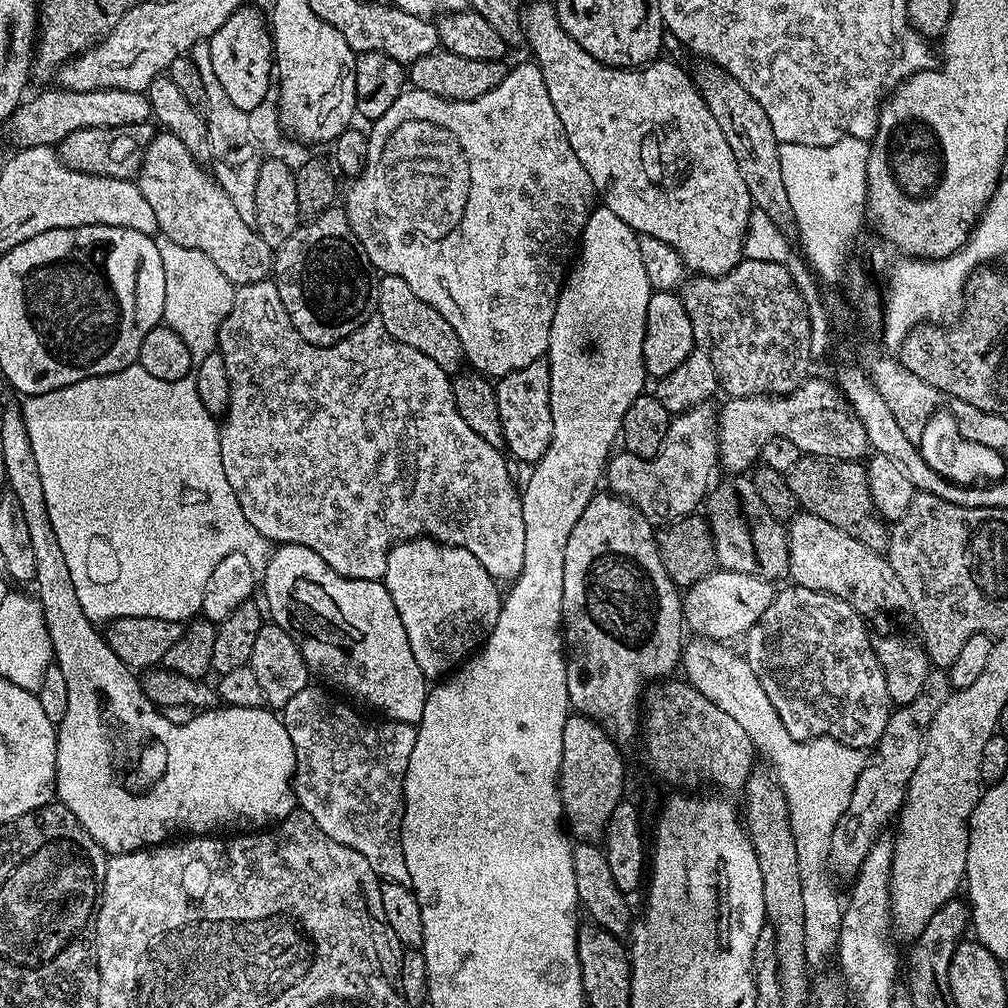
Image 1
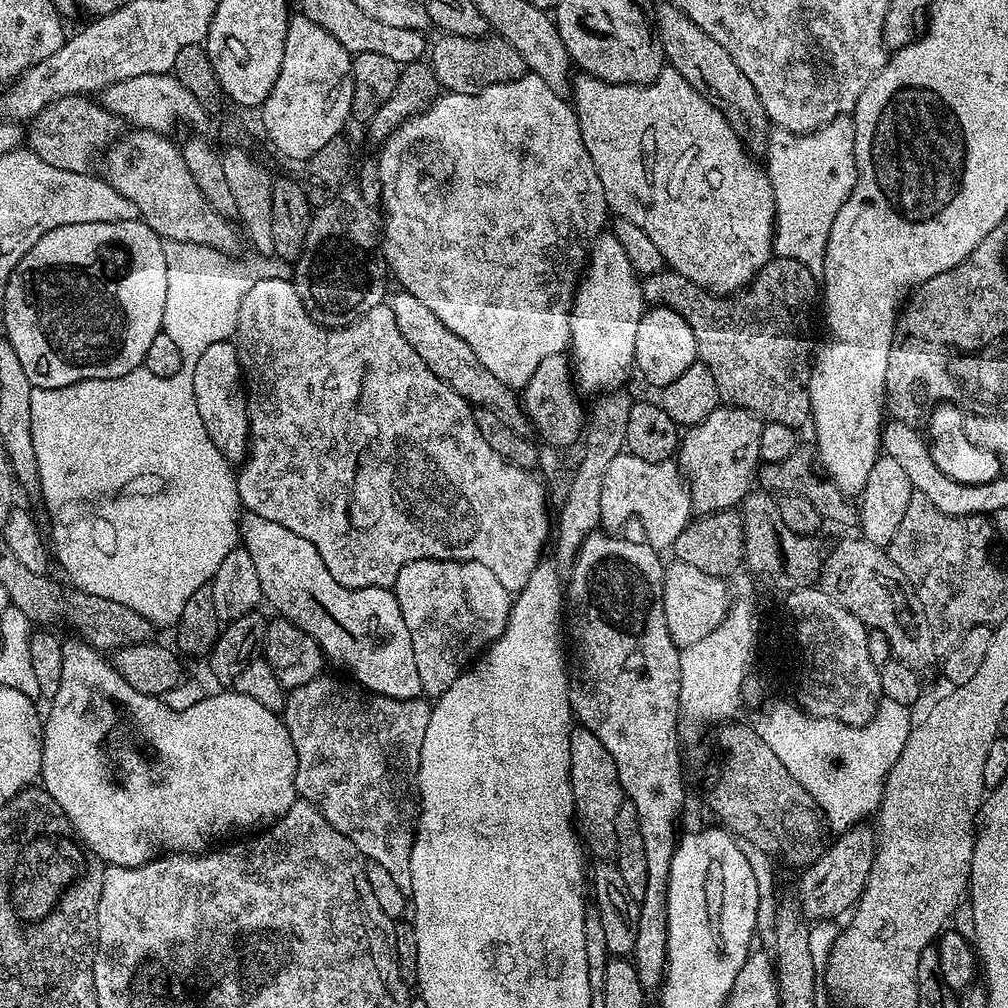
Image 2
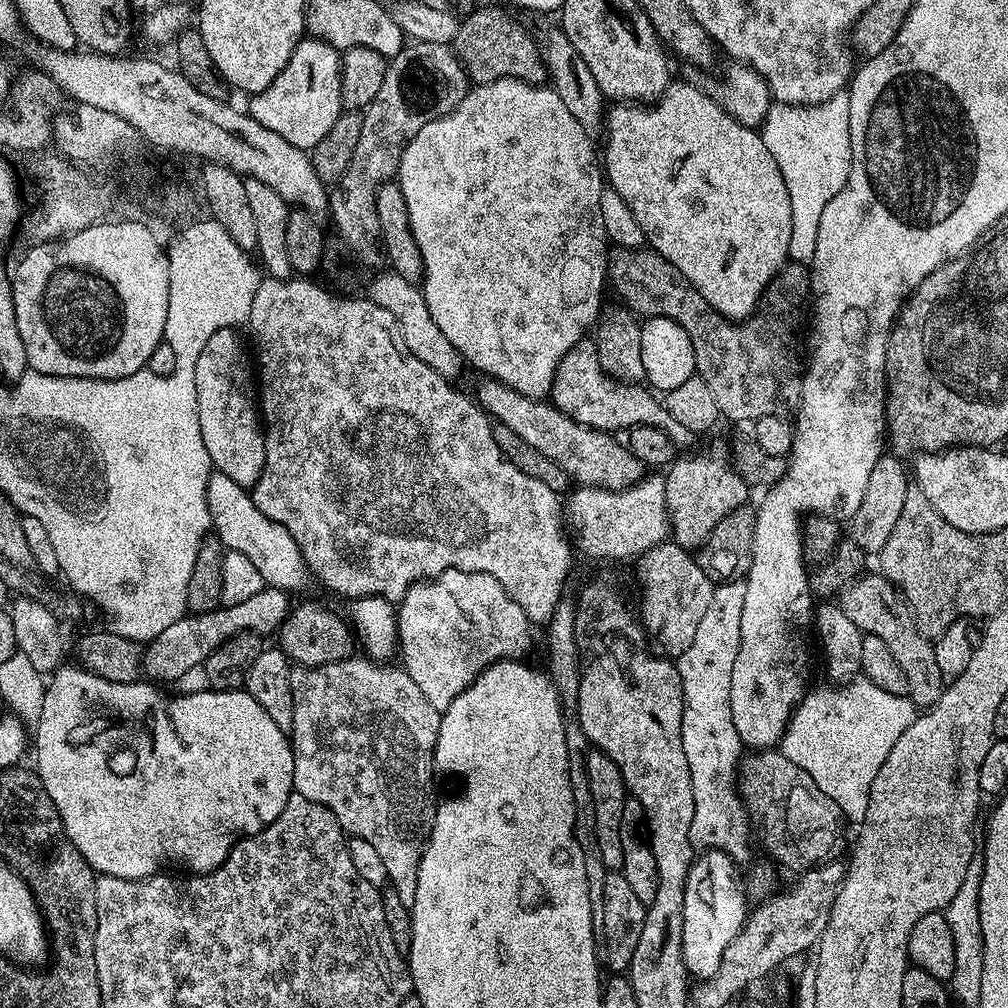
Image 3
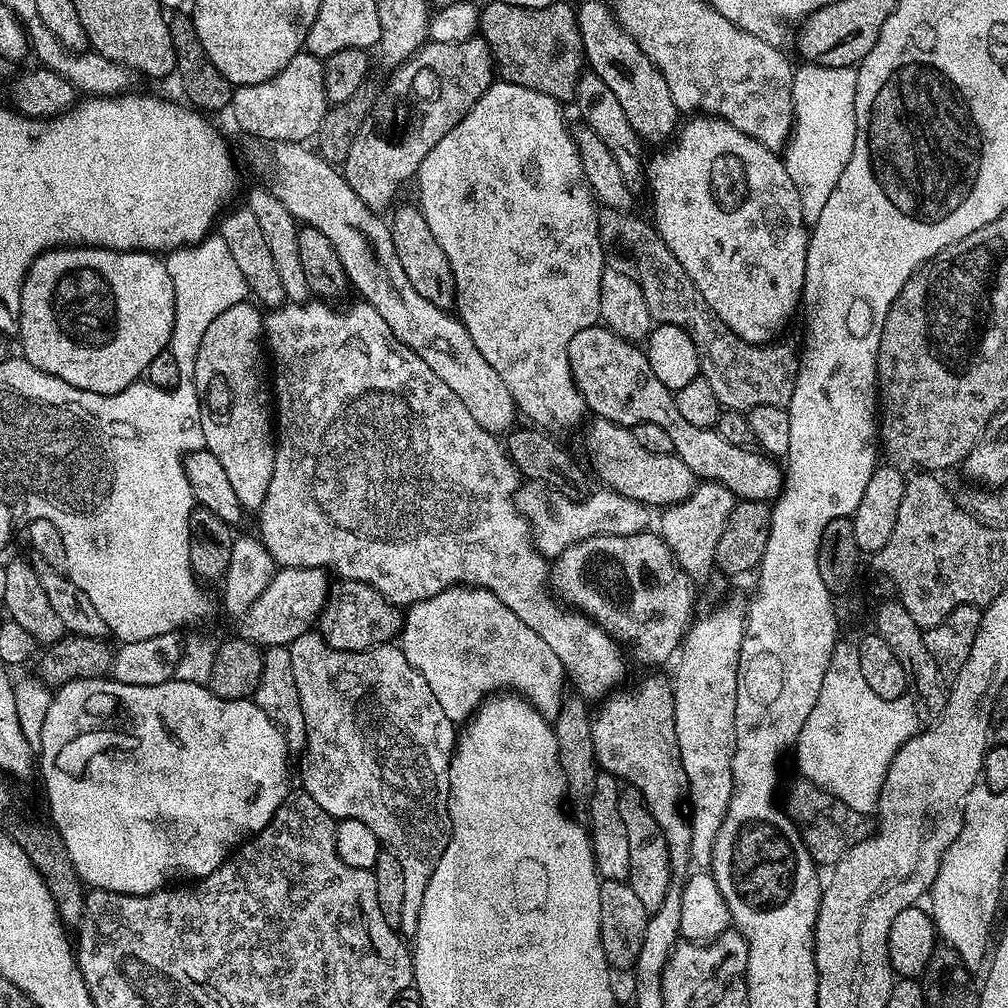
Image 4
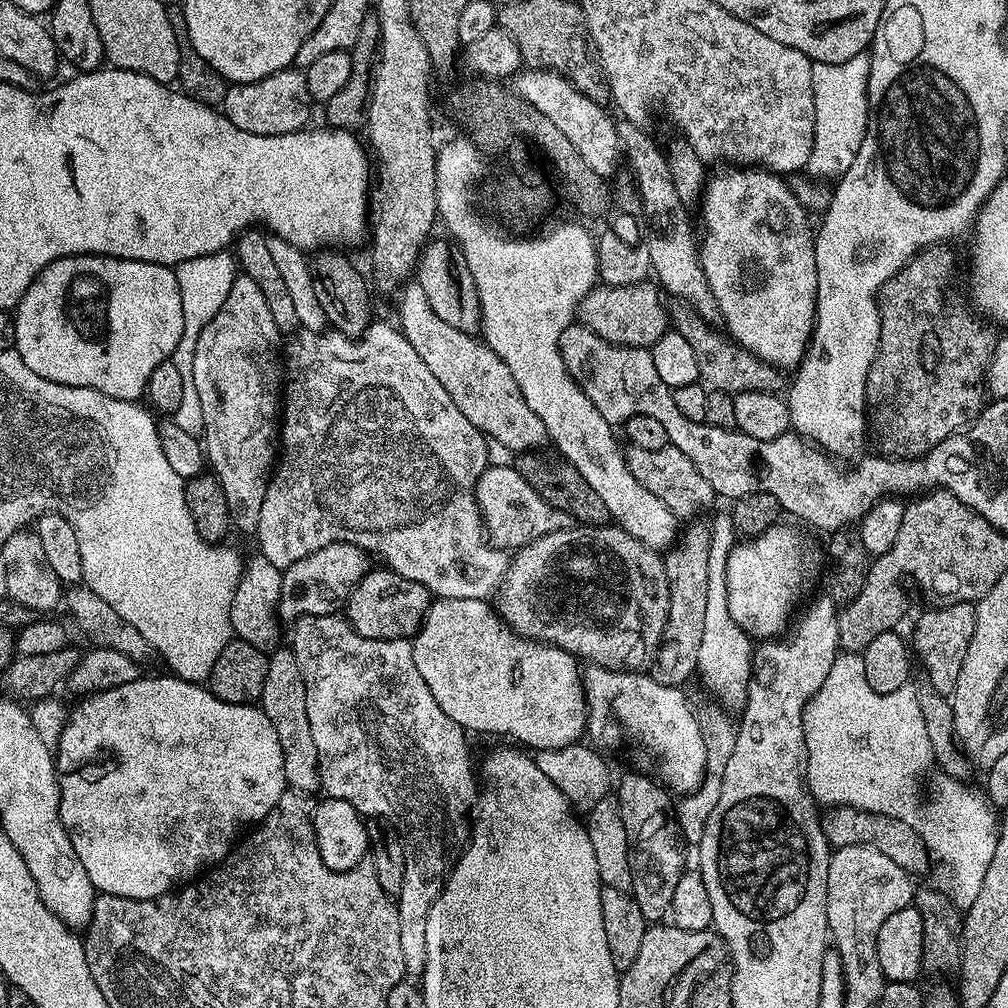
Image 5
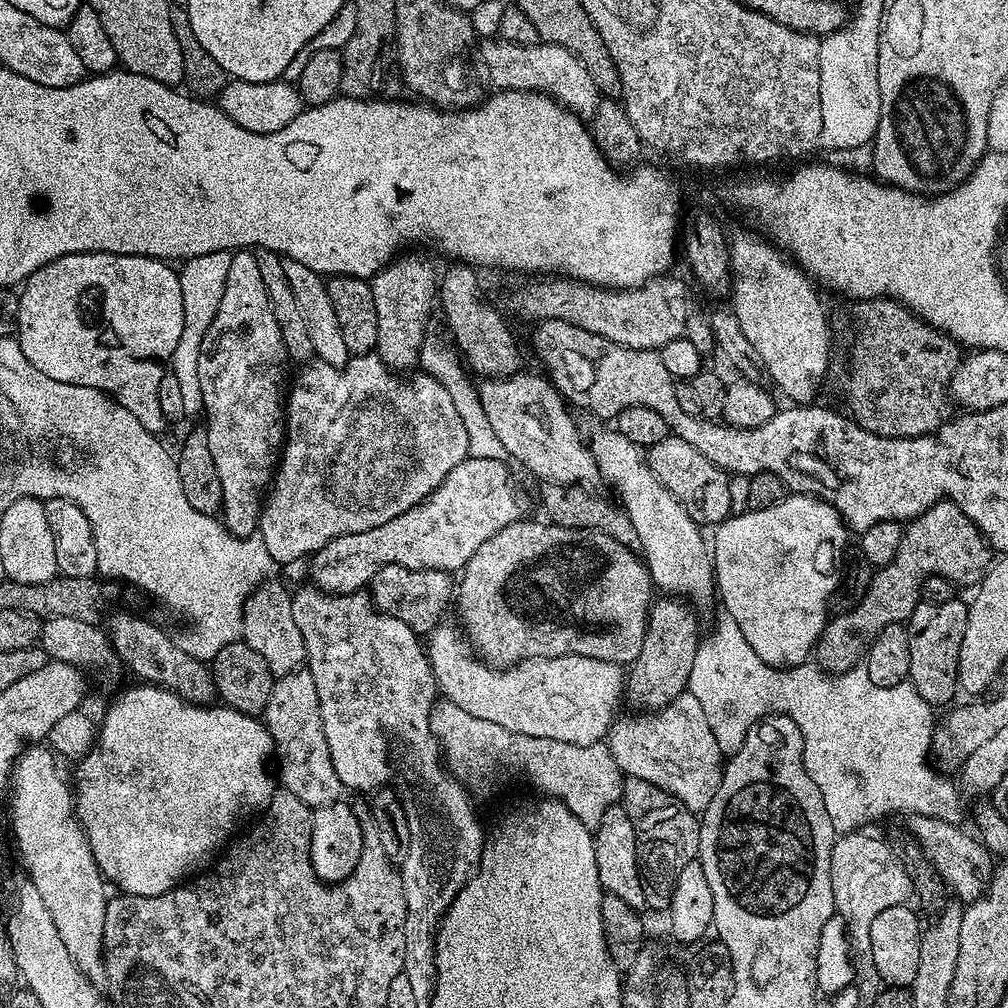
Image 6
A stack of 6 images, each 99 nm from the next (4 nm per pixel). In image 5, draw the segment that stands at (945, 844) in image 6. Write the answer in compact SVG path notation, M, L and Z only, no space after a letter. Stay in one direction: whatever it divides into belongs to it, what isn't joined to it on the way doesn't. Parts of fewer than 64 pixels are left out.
M832 806L825 812L828 813L825 816L823 813L820 823L823 826L829 845L833 849L842 850L846 846L854 846L855 844L870 846L874 850L886 854L886 858L905 873L913 874L912 872L927 870L930 849L916 831L910 826L906 826L906 822L902 822L898 818L890 818L890 814L852 807Z

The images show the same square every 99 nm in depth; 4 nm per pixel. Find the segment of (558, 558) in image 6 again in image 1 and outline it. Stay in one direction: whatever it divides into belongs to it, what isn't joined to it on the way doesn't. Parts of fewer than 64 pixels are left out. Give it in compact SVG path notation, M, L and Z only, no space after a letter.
M713 570L701 580L687 585L683 593L684 622L689 633L697 637L732 642L735 636L747 637L756 623L766 614L774 595L774 584L754 574Z

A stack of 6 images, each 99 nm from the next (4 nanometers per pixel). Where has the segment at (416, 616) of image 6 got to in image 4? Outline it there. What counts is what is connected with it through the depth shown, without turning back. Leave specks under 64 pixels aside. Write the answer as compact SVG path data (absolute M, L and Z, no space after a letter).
M340 580L331 585L328 593L328 601L318 617L318 631L320 637L334 650L343 652L364 652L367 648L379 648L381 644L393 643L400 635L400 629L404 627L405 613L397 605L390 603L378 590L374 590L368 584L357 580Z

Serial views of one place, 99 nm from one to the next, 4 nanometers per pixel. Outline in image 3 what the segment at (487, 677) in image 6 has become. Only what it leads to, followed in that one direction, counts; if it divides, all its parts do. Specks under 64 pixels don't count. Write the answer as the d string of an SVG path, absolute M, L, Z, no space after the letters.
M448 568L430 580L417 580L415 584L411 584L404 599L399 601L396 614L398 656L399 659L404 659L402 661L404 672L410 674L410 678L414 678L418 690L422 690L422 695L428 699L430 706L434 706L440 713L444 713L450 706L450 702L454 702L454 698L458 694L462 694L462 690L469 688L491 664L497 664L500 660L515 660L525 655L523 652L528 648L528 628L530 629L530 621L527 614L522 610L522 606L518 606L518 602L514 602L514 598L510 598L506 594L506 590L500 585L498 578L490 578L490 574L482 574L481 572L463 572Z

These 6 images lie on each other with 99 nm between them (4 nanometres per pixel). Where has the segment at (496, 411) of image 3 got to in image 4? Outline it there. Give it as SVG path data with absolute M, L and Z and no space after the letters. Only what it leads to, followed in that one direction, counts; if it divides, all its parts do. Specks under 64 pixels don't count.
M592 418L587 424L588 460L593 468L591 471L594 474L596 472L607 489L649 508L665 508L684 501L695 488L696 477L693 471L672 452L650 454L650 450L638 446L631 428L623 428L621 424L609 420Z

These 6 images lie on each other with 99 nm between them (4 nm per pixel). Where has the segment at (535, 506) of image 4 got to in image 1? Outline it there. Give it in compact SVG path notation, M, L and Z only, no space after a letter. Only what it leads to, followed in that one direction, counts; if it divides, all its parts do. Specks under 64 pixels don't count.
M711 403L699 404L689 412L673 415L668 421L664 445L650 460L617 451L606 465L607 487L653 522L671 522L693 515L708 496L713 483L712 471L718 468L718 412L712 407Z

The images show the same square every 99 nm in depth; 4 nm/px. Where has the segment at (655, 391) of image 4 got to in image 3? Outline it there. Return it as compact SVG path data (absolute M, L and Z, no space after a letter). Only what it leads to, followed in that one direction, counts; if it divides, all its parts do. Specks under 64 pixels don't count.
M588 338L578 341L565 354L562 362L558 362L550 400L558 410L565 412L574 422L591 428L600 428L603 432L615 433L616 428L627 430L645 424L670 434L670 438L680 450L687 449L684 447L694 440L694 433L686 430L686 426L680 425L675 418L670 418L663 403L643 383L621 382L605 373L602 362L599 361L599 350Z

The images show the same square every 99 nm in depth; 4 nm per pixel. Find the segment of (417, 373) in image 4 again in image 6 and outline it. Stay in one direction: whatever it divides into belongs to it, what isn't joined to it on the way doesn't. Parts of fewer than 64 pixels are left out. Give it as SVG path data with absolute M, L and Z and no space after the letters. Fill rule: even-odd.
M379 355L352 356L343 368L335 368L326 362L313 359L299 369L296 381L291 381L286 392L286 435L280 463L276 469L275 477L270 485L270 491L263 501L260 509L260 526L258 535L262 542L266 542L266 550L270 550L273 565L292 564L295 560L311 557L324 544L329 544L334 538L345 536L347 532L361 532L370 530L374 526L382 526L390 522L390 518L398 518L398 514L406 514L415 504L420 504L434 489L458 466L467 460L468 446L466 430L458 416L454 402L447 393L446 388L436 381L434 377L417 374L413 380L401 379L393 369L388 368L380 361ZM686 690L656 712L632 715L636 716L621 715L613 720L606 737L610 754L621 772L625 777L642 778L669 792L694 813L705 812L714 802L714 794L718 794L726 757L714 739L710 722L706 722L701 703Z

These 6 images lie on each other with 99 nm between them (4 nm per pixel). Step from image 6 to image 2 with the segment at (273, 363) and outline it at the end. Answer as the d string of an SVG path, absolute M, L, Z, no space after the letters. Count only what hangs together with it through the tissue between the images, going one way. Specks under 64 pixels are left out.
M232 340L214 342L214 346L206 346L206 350L202 350L194 366L194 398L198 406L198 418L202 418L202 426L206 426L206 434L210 434L210 442L218 446L218 450L228 461L243 461L248 454L248 397L242 387L240 363Z

